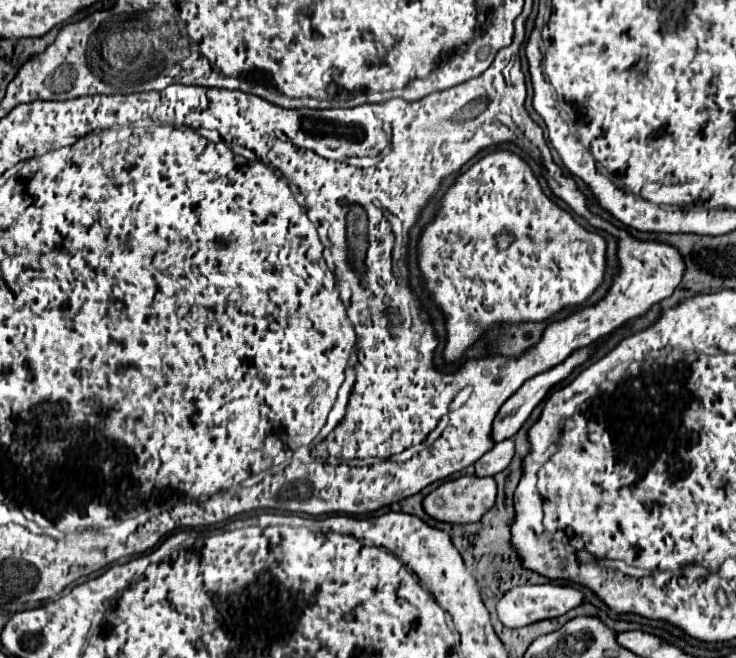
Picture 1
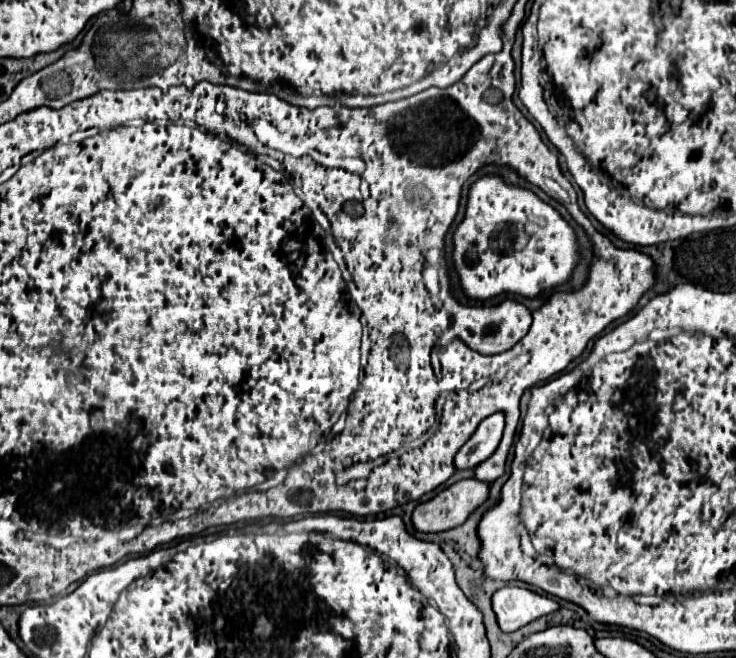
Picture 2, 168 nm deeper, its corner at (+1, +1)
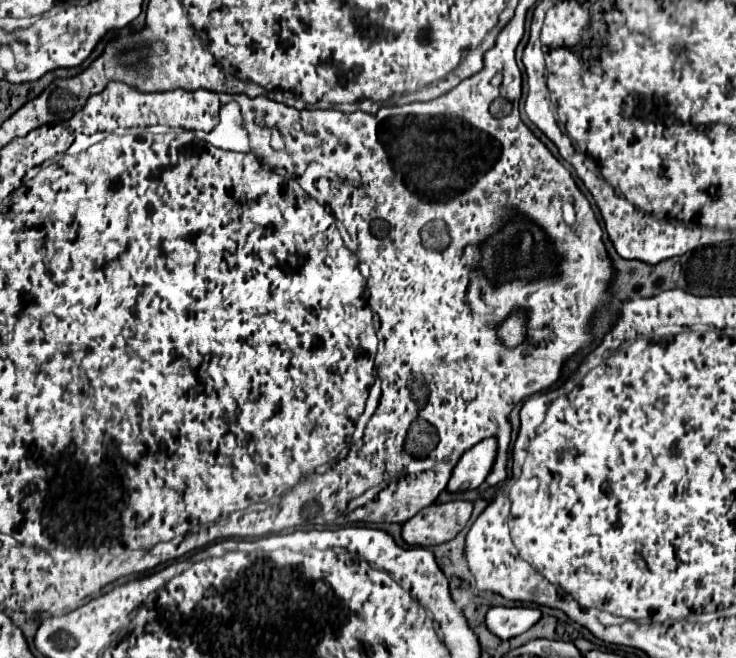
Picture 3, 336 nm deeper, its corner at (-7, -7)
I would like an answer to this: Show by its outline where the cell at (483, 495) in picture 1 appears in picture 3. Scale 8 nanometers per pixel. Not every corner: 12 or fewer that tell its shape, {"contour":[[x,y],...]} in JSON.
{"contour":[[468,500],[432,504],[402,526],[408,544],[452,540],[470,520]]}

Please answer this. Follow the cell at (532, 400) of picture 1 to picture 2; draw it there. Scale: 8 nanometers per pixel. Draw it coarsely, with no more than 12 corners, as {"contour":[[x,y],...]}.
{"contour":[[502,412],[484,418],[454,456],[456,470],[476,468],[502,440]]}

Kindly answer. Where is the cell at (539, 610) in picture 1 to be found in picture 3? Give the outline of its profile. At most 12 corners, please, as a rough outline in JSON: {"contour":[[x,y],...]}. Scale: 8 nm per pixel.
{"contour":[[494,606],[486,624],[510,640],[542,618],[532,606]]}

